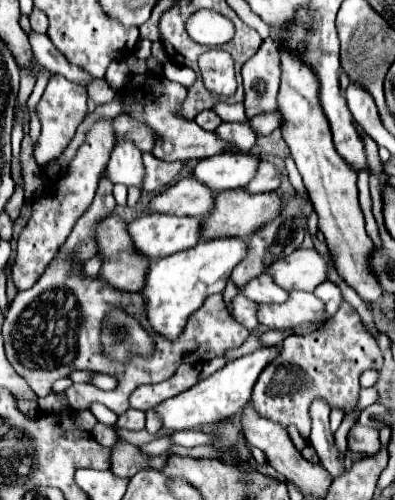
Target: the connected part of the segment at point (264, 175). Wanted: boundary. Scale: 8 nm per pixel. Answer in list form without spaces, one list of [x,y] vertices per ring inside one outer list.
[[[262,161],[256,177],[246,185],[250,193],[264,193],[264,191],[276,191],[282,183],[282,173],[274,163]]]

